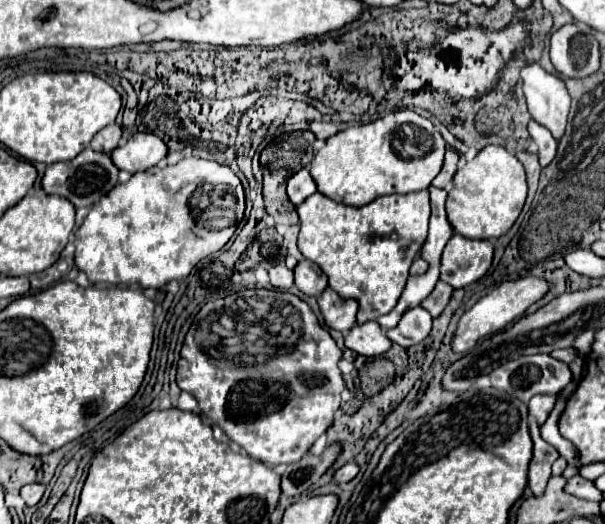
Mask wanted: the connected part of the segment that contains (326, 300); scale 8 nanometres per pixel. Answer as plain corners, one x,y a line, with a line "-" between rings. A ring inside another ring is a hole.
326,288
318,296
318,306
320,306
320,312
328,328
342,330
342,334
346,334
356,324
358,302
342,300
332,288

